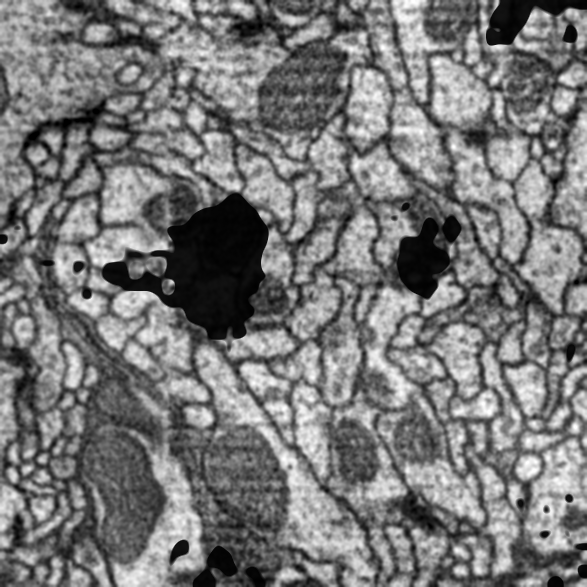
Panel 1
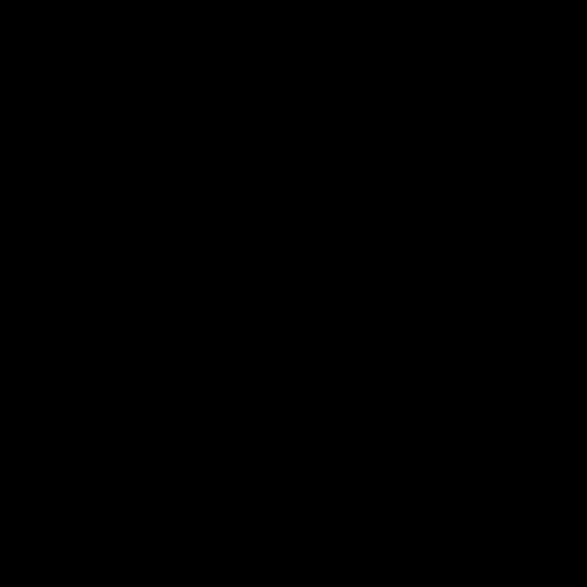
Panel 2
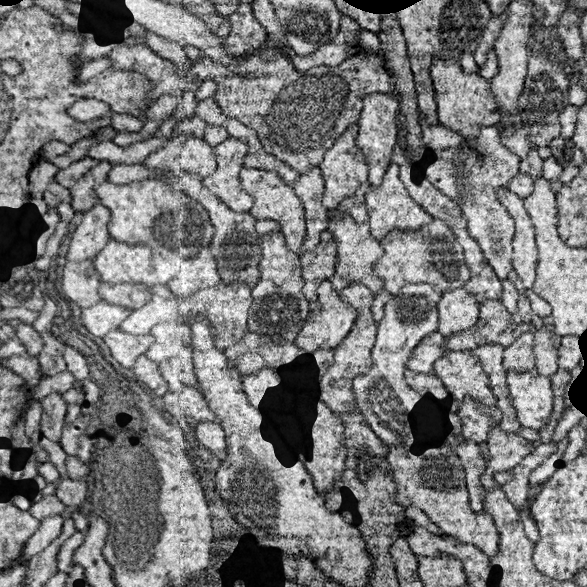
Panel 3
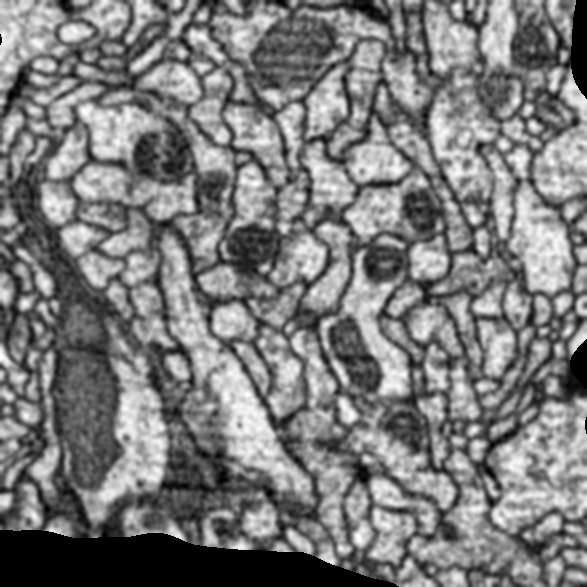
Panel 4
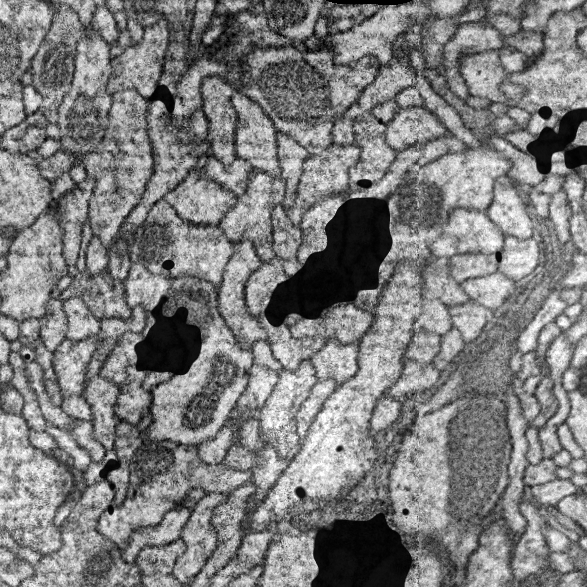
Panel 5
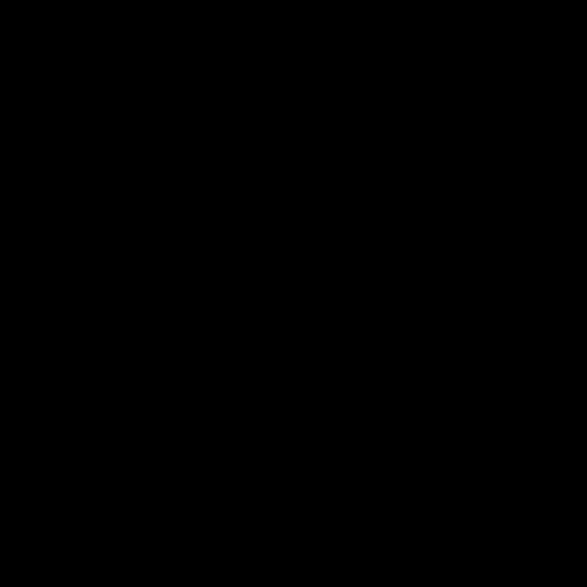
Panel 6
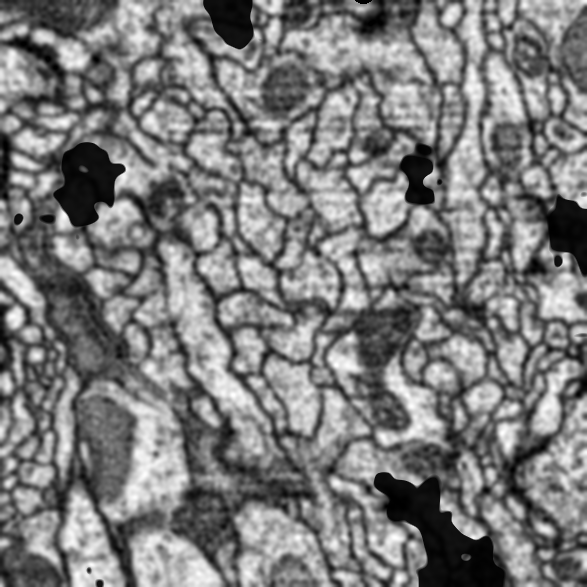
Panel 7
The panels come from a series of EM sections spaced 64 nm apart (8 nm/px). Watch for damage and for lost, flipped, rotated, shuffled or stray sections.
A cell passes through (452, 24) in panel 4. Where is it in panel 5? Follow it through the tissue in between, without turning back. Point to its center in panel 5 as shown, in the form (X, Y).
(138, 69)

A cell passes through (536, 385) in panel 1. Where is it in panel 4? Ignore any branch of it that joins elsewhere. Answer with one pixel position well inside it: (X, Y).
(500, 342)

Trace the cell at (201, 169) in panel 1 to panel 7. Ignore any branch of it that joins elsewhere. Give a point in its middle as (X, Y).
(208, 142)

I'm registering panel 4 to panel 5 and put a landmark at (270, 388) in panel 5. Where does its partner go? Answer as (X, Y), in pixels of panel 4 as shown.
(295, 348)

